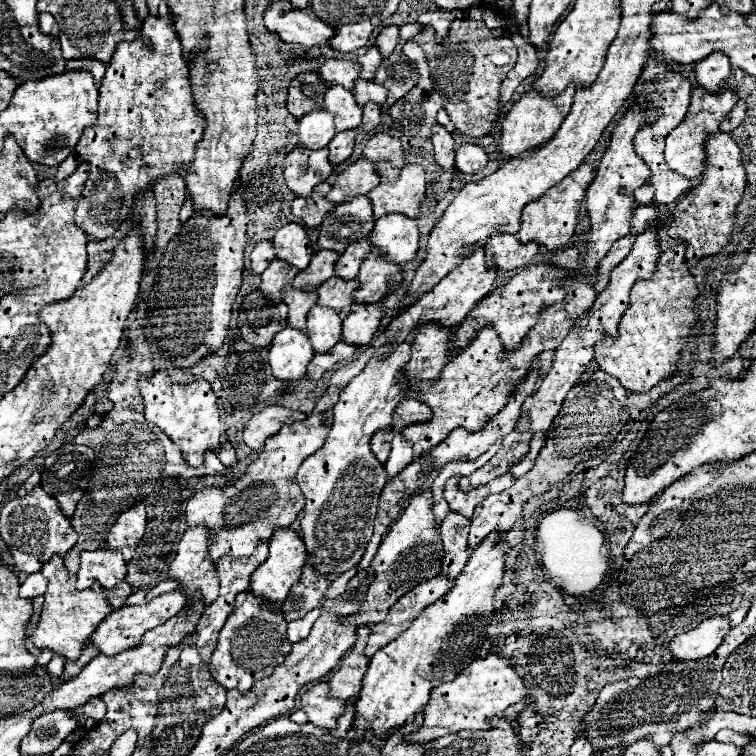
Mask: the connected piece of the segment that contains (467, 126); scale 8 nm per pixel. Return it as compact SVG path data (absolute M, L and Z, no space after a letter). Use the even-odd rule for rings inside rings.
M455 19L449 27L447 37L437 43L435 41L435 29L431 25L425 25L421 29L419 35L415 35L415 41L421 45L427 61L429 61L429 69L431 69L431 81L435 91L443 97L443 107L449 113L455 129L463 135L469 137L483 137L491 131L495 117L499 113L499 91L501 91L501 83L507 77L509 69L515 65L517 61L517 49L507 33L507 29L489 29L485 25L485 21L471 21L471 19Z

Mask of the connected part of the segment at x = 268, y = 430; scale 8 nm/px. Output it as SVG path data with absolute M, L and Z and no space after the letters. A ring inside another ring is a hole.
M269 405L269 407L265 407L263 411L259 411L257 415L253 415L247 421L247 425L243 429L245 443L251 449L261 449L263 443L265 443L265 439L269 439L275 433L279 433L281 427L293 425L297 421L303 421L305 417L307 417L305 413L287 409L283 405Z

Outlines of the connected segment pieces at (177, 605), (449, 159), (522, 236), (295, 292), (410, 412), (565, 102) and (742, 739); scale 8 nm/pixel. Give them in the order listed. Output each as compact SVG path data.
M171 591L171 593L165 593L165 595L149 601L147 605L141 605L141 607L121 607L121 609L115 609L111 615L107 615L97 625L97 629L91 635L91 641L85 643L83 653L81 653L79 659L91 661L99 653L103 653L103 655L115 655L115 653L123 651L123 649L135 647L141 641L141 637L143 637L143 633L147 629L153 629L153 627L165 623L167 619L171 619L173 615L177 615L183 609L185 603L187 603L187 597L183 597L183 593Z
M435 123L431 127L431 143L435 147L435 161L437 165L441 165L445 171L451 171L453 169L453 157L455 157L455 141L451 137L451 133Z
M583 163L579 165L579 169L575 169L575 173L571 173L567 179L563 179L559 185L555 185L555 189L549 189L543 197L531 201L529 205L525 205L523 213L521 213L521 229L519 229L519 241L539 241L541 245L545 245L547 249L557 249L563 247L565 243L571 241L575 225L577 225L577 215L579 215L579 207L583 203L585 191L591 185L595 177L595 171L591 167L591 163Z
M287 285L287 289L283 289L283 293L281 293L281 299L289 307L287 325L295 327L295 329L305 329L305 317L309 313L309 309L317 303L317 293L299 291L299 289L293 289L291 285Z
M403 399L393 413L393 419L397 419L397 431L401 431L409 423L427 421L427 417L431 417L431 411L417 399Z
M573 85L571 89L565 89L559 97L555 97L555 101L543 101L543 97L535 97L535 93L525 93L511 107L511 111L505 115L501 123L501 137L499 137L501 153L507 159L515 159L515 157L521 157L523 153L529 153L531 149L545 145L557 133L559 125L563 123L563 117L567 117L573 101L573 93L575 93Z
M722 729L715 735L717 741L721 743L735 743L737 747L741 747L743 743L747 743L749 735L739 735L739 733L734 733L731 729Z

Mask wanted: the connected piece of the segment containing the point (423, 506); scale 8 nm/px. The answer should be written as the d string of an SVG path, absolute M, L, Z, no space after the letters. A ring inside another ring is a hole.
M421 491L421 493L417 493L417 495L411 499L411 503L407 505L407 509L401 513L401 517L399 517L399 519L389 527L389 531L385 533L385 537L383 537L383 541L381 541L381 545L379 545L379 549L377 549L377 553L375 553L375 557L373 557L371 562L371 569L367 569L367 573L355 575L353 581L351 581L351 585L347 585L347 589L357 587L361 579L373 575L374 581L370 584L366 592L365 601L369 601L369 603L373 603L375 607L379 607L381 613L385 613L385 617L387 617L389 607L391 607L399 597L403 597L403 593L407 593L409 589L413 589L413 587L419 585L421 581L427 581L427 579L435 577L435 575L439 573L439 569L441 569L443 545L441 545L439 531L437 531L437 527L435 527L435 519L433 519L431 505L433 505L431 491Z

